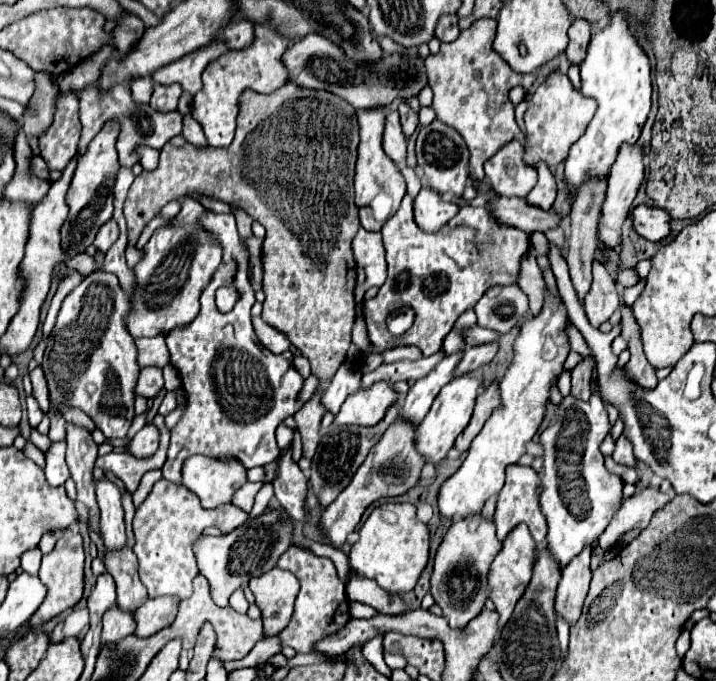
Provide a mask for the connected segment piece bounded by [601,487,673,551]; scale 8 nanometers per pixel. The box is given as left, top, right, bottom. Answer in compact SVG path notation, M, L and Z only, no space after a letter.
M649 487L639 491L637 495L633 495L631 499L627 499L621 509L613 515L611 523L607 525L607 529L601 535L601 547L603 551L609 551L615 543L621 541L623 533L639 527L645 529L651 521L651 517L655 515L655 511L659 511L661 507L665 507L673 497L659 493L657 487Z

